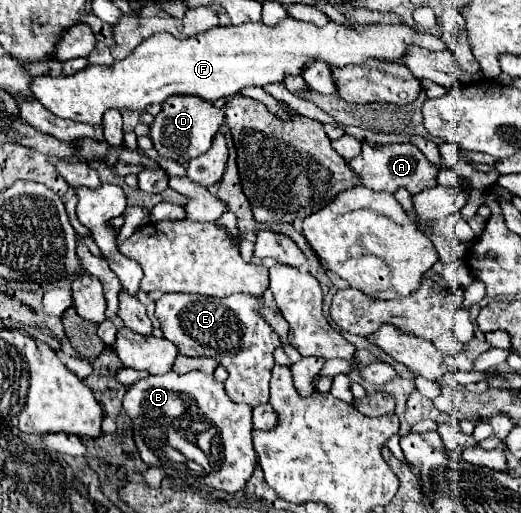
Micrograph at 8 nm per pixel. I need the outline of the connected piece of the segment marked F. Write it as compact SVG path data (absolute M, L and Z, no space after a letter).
M284 18L276 26L266 26L264 22L248 22L240 26L234 26L234 24L214 26L190 38L174 38L168 32L160 32L160 34L154 34L150 40L144 40L132 52L132 56L116 62L112 68L86 66L84 70L72 76L36 76L32 82L32 92L36 100L40 100L52 114L60 118L86 122L86 124L100 124L102 114L108 108L144 110L148 104L150 106L162 104L164 98L174 94L192 94L192 96L200 96L204 100L214 102L218 98L234 96L246 86L266 86L274 82L284 82L288 76L300 76L302 70L314 60L326 62L332 68L344 68L348 64L360 66L370 58L384 60L384 62L402 62L410 46L420 46L430 52L448 48L442 38L428 32L414 30L408 24L362 24L358 28L358 26L328 22L326 26L314 26L294 18Z

